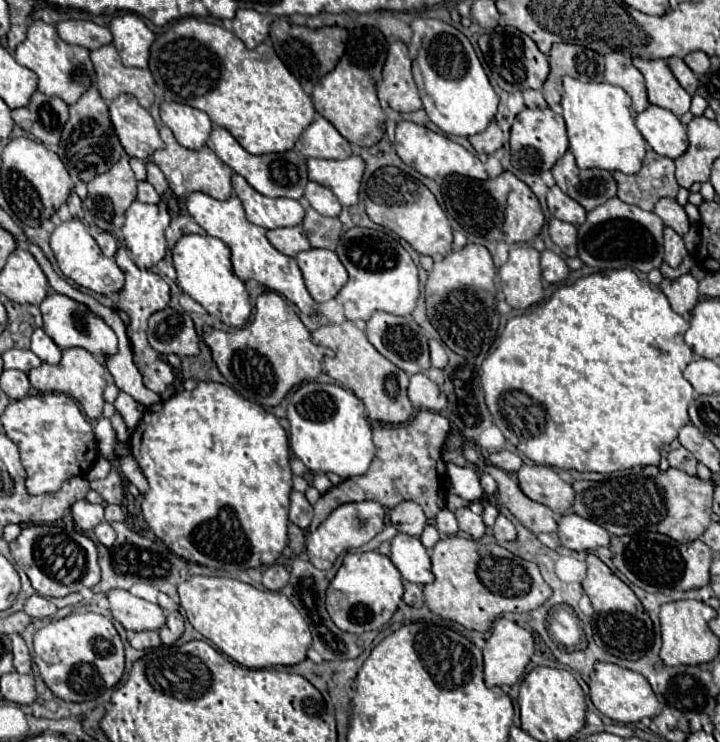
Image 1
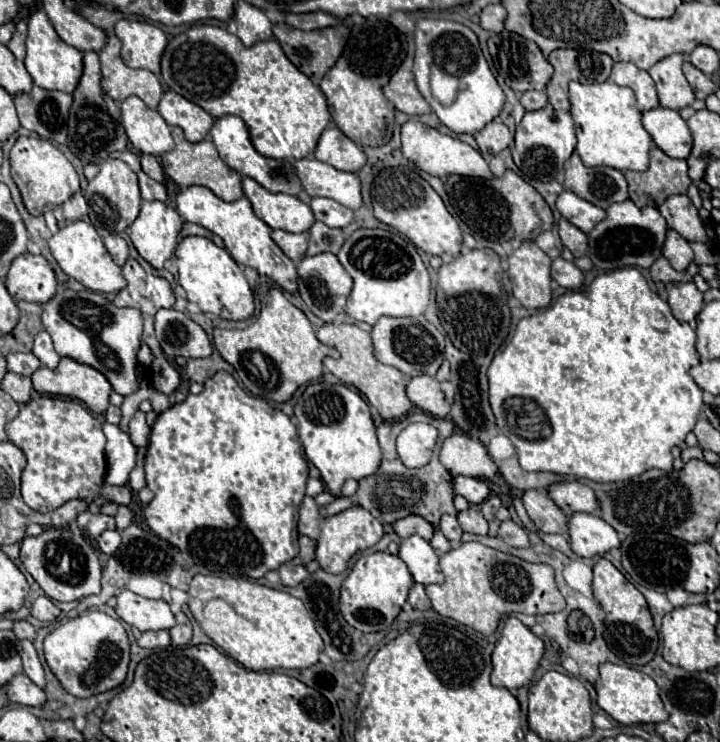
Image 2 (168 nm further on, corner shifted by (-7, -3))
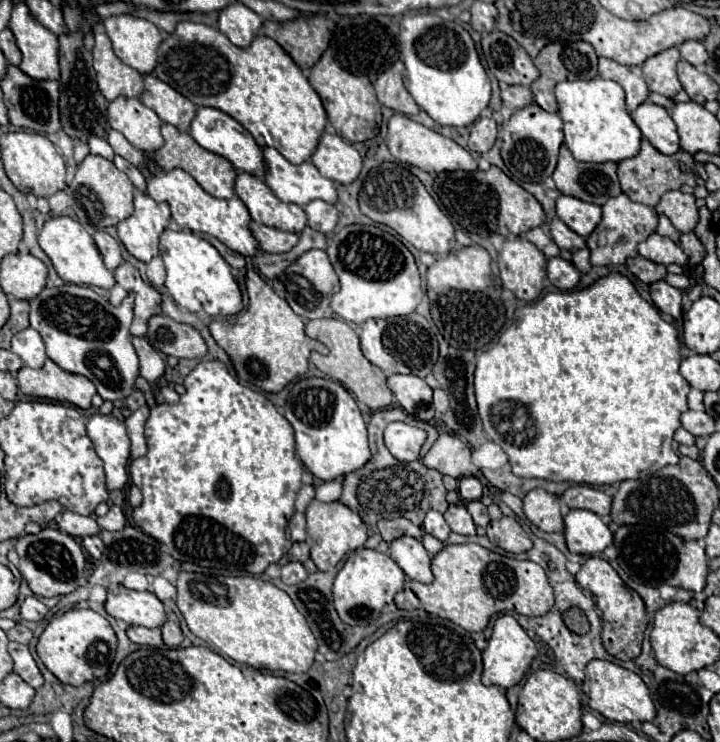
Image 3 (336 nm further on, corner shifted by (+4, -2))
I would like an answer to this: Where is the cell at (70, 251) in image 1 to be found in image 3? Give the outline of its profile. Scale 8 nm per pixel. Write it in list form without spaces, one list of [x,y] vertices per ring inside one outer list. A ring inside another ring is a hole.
[[[51,216],[41,234],[39,234],[39,246],[43,252],[51,258],[57,274],[71,284],[83,284],[83,286],[99,286],[99,288],[113,288],[115,276],[111,270],[105,268],[103,256],[97,250],[95,240],[91,234],[73,218],[69,216]]]

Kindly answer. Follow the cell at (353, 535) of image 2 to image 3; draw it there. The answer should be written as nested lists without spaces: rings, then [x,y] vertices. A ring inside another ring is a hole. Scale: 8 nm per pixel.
[[[311,500],[307,506],[307,542],[311,546],[311,560],[319,570],[333,570],[347,552],[363,546],[367,540],[367,526],[365,522],[341,502],[319,502]]]

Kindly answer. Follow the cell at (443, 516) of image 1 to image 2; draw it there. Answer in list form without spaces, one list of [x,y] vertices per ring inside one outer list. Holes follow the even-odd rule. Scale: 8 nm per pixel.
[[[444,515],[442,521],[440,521],[440,525],[438,525],[438,529],[446,535],[446,539],[450,543],[460,543],[460,539],[462,539],[462,527],[460,527],[460,523],[458,523],[458,519],[454,515]]]

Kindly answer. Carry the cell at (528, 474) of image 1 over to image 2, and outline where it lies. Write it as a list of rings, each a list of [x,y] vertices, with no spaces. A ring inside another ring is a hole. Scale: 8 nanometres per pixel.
[[[580,481],[550,483],[546,487],[546,491],[548,491],[548,497],[552,497],[552,501],[566,515],[572,515],[572,513],[578,513],[578,511],[596,513],[596,509],[598,509],[598,501],[596,501],[594,491]]]

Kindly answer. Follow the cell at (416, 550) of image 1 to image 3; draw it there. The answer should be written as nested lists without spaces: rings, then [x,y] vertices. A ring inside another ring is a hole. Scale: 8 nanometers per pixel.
[[[401,536],[389,544],[391,558],[399,564],[399,568],[417,582],[429,584],[433,580],[431,572],[431,558],[421,544],[421,540],[411,538],[411,536]]]

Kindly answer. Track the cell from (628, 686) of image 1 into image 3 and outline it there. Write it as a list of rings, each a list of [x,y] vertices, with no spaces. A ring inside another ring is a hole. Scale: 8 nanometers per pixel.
[[[591,660],[585,668],[585,679],[581,689],[589,696],[589,706],[603,714],[611,722],[647,722],[655,718],[655,706],[645,682],[631,670],[625,670],[607,660]]]

